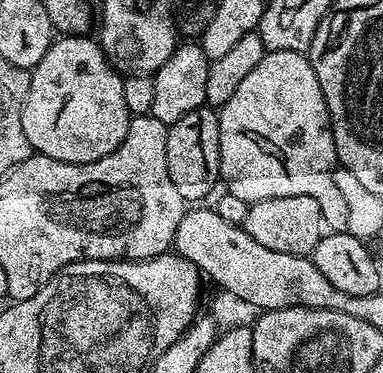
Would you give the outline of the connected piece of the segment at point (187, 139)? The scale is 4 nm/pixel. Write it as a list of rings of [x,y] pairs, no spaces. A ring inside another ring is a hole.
[[[204,104],[193,112],[181,116],[181,120],[170,123],[167,132],[167,159],[169,180],[177,192],[181,192],[184,203],[199,204],[202,198],[212,197],[211,189],[221,182],[219,173],[219,116],[212,107]]]

